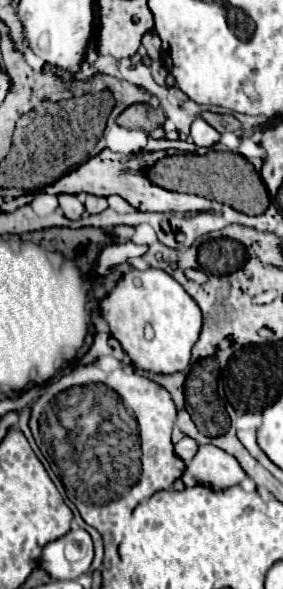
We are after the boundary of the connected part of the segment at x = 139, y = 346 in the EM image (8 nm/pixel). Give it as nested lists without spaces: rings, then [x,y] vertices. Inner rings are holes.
[[[131,268],[115,290],[101,300],[101,314],[111,334],[139,368],[155,374],[175,374],[189,366],[191,348],[201,332],[201,308],[167,272]],[[145,326],[153,328],[153,338],[145,338]]]

